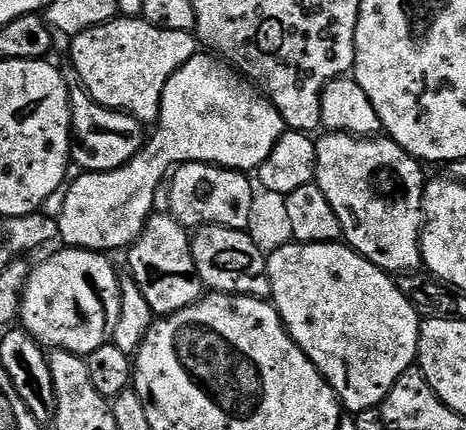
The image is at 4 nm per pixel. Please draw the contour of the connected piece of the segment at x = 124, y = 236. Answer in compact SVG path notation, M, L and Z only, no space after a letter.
M199 52L182 65L165 85L155 129L154 136L147 139L141 152L131 162L125 162L120 168L111 171L79 173L79 178L69 183L64 212L57 219L58 237L67 247L99 252L125 251L142 235L147 220L156 210L154 197L161 186L163 189L164 179L175 167L183 162L209 162L211 166L223 166L226 170L257 171L264 160L272 156L272 148L286 131L286 125L279 110L252 82L223 59Z

